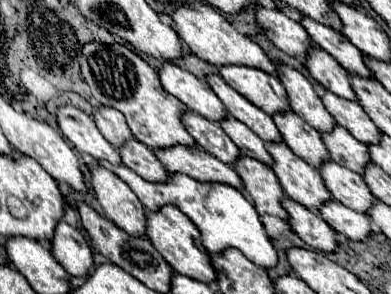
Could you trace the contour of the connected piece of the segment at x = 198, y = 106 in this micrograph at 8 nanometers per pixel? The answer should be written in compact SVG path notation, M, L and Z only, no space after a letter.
M166 61L158 69L158 77L160 77L162 87L170 95L180 99L190 111L210 121L220 121L226 117L226 109L222 101L214 95L214 91L202 79L198 79L190 71L184 71L172 61Z

